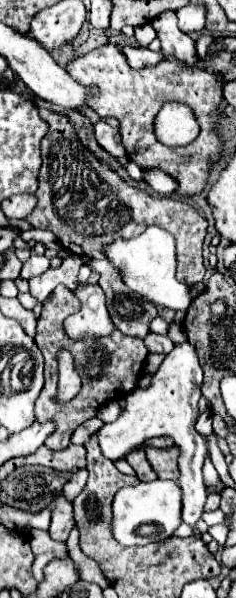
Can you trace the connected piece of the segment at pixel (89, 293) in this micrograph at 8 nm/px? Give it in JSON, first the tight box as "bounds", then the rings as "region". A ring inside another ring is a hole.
{"bounds":[64,284,115,340],"region":[[[81,284],[79,288],[73,290],[73,294],[81,300],[79,313],[68,317],[64,321],[64,329],[69,338],[81,340],[87,336],[93,338],[103,338],[111,334],[115,328],[107,306],[105,306],[105,292],[101,290],[99,284]]]}

